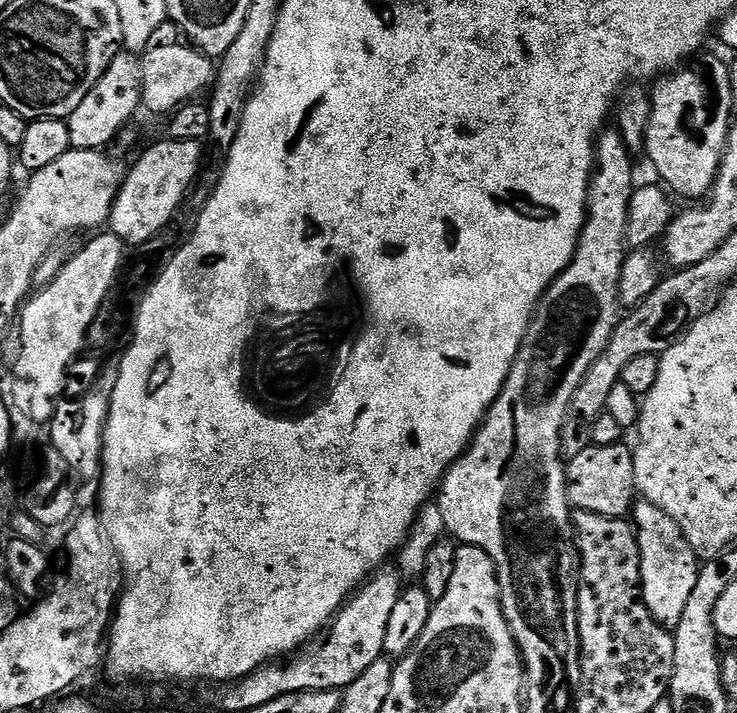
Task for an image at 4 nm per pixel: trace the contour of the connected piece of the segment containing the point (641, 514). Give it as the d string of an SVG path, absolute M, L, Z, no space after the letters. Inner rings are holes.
M641 499L633 507L630 520L636 529L636 541L640 547L640 592L652 617L665 628L675 629L698 582L701 561L690 542L686 542L686 534L678 530L678 522L674 522L666 510L658 510L658 506Z

